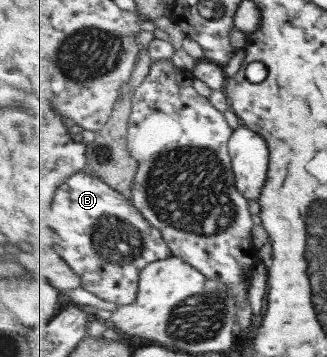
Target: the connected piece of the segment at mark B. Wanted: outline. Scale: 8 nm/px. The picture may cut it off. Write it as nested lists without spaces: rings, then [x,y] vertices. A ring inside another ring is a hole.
[[[85,171],[73,175],[57,190],[49,213],[59,236],[52,246],[81,277],[81,288],[117,306],[137,300],[141,271],[147,265],[173,257],[161,230],[143,218],[127,196]]]

